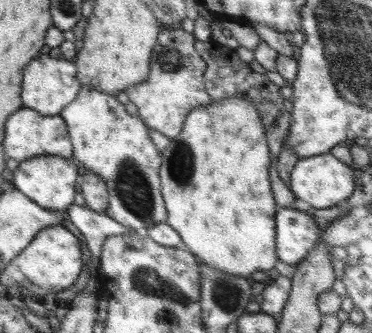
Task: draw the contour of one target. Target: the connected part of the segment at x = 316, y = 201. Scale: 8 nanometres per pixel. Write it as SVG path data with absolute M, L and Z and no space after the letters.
M330 152L320 155L298 158L291 173L291 189L293 194L307 207L326 209L340 201L348 199L354 191L354 166L346 165Z

